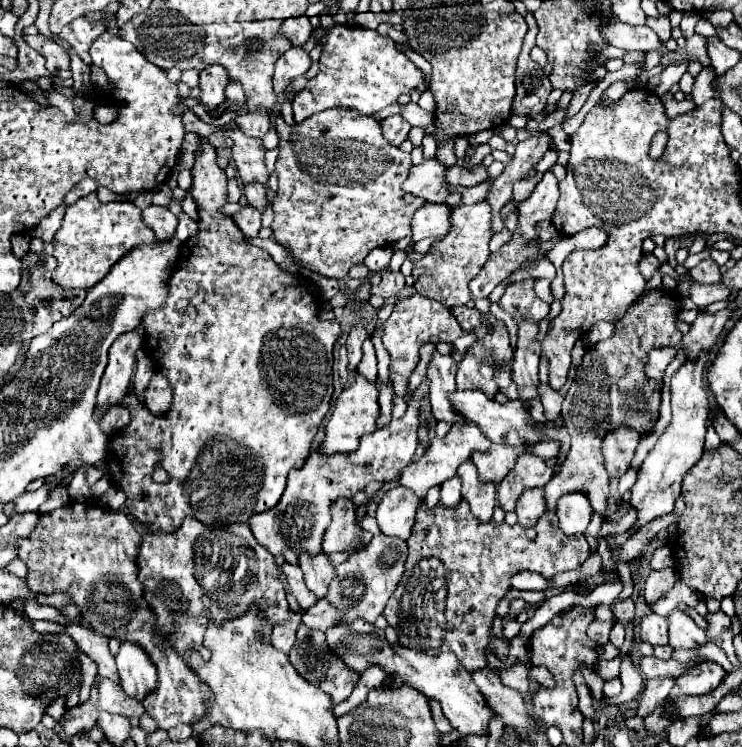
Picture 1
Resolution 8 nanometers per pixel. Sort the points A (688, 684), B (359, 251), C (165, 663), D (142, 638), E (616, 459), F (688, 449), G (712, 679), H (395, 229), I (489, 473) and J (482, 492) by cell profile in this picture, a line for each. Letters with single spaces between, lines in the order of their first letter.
A G
B H
C D
E
F
I
J

